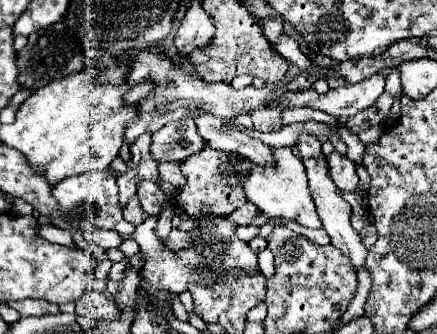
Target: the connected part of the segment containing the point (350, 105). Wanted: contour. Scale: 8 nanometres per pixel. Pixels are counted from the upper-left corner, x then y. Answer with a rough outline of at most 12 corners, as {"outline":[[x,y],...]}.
{"outline":[[385,75],[317,95],[287,93],[279,107],[313,107],[337,119],[369,109]]}

